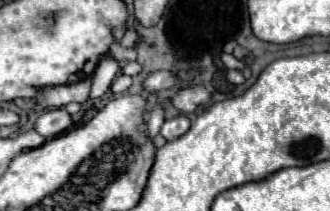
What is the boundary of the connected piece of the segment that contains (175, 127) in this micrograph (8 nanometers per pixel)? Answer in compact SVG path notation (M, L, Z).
M179 115L175 119L167 119L161 127L161 135L167 139L167 141L173 141L177 137L181 137L185 131L189 129L189 119L185 115Z

